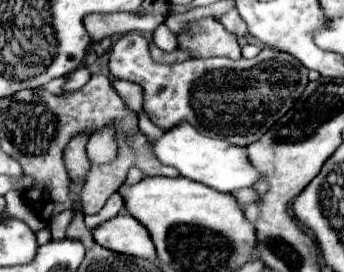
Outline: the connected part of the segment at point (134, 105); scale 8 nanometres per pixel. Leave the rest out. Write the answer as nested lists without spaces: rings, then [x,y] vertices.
[[[113,81],[115,91],[121,95],[121,99],[125,101],[127,109],[133,113],[143,113],[143,89],[139,89],[139,85],[129,83],[129,81]]]

